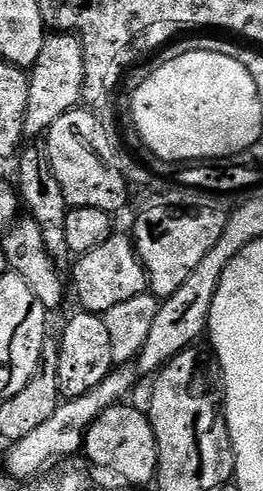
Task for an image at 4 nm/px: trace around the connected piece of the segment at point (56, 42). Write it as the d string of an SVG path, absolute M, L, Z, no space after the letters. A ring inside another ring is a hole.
M52 34L42 46L42 54L38 54L38 62L30 69L28 78L28 101L24 115L24 135L43 137L48 127L62 114L73 111L76 103L81 103L84 94L84 48L80 37L75 34Z

